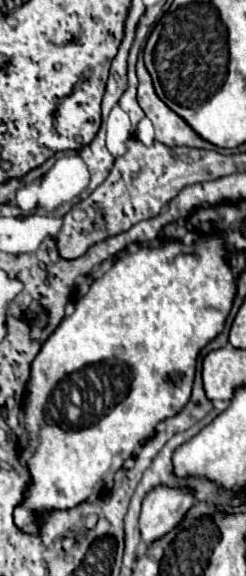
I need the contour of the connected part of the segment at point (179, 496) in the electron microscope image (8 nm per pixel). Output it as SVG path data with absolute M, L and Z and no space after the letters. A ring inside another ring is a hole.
M156 485L148 491L142 501L140 513L140 533L142 541L150 545L154 539L160 539L182 521L182 515L192 507L196 501L190 489L172 489L168 485Z

